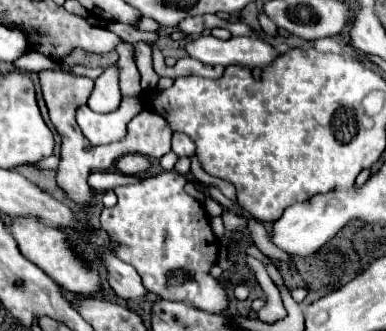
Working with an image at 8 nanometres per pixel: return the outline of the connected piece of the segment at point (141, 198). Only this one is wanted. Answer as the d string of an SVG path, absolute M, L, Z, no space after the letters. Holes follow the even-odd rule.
M161 171L135 185L117 187L119 201L115 207L101 211L101 227L117 241L115 255L137 269L149 293L163 299L189 301L207 313L225 313L229 307L227 289L209 273L221 247L211 231L207 211L185 191L187 183L189 179L177 171ZM177 269L187 271L187 275L183 283L169 285L169 275Z

